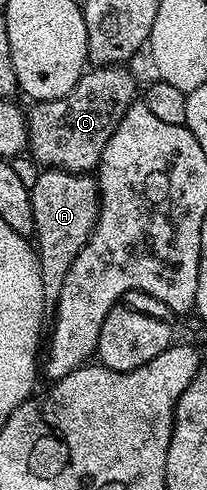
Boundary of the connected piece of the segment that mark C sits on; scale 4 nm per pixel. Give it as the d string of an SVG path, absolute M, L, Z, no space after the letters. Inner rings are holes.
M96 65L91 69L85 70L81 75L80 80L74 85L74 89L70 89L70 93L61 99L45 99L43 101L36 101L31 104L30 110L27 112L26 118L28 120L28 146L26 148L27 154L32 154L38 162L40 167L54 170L69 171L71 174L83 175L85 173L95 172L96 168L100 166L100 158L102 157L102 149L106 149L106 141L110 141L110 137L114 133L114 129L122 121L122 117L126 113L126 109L134 102L138 95L138 87L136 91L136 83L132 80L132 75L128 72L129 68L124 65Z

